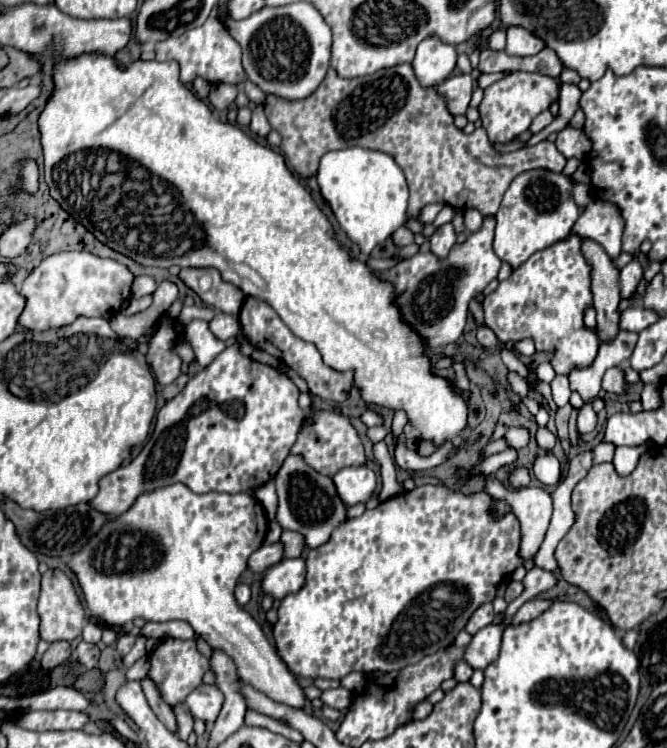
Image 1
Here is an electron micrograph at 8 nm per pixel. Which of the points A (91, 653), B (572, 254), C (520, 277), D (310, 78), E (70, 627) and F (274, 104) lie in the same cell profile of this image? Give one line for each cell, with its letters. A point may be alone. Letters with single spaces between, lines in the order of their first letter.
A
B C
D
E
F

